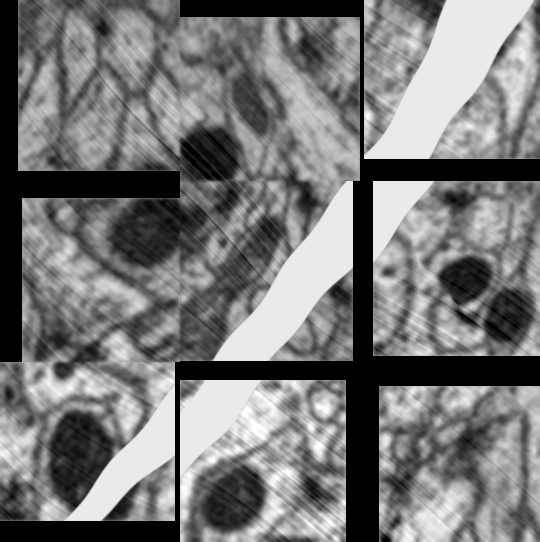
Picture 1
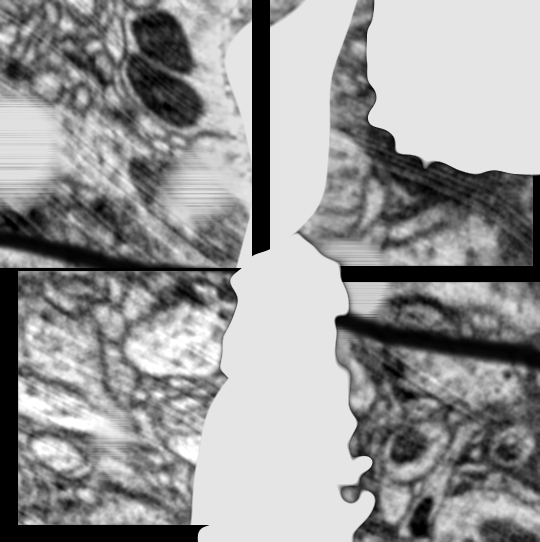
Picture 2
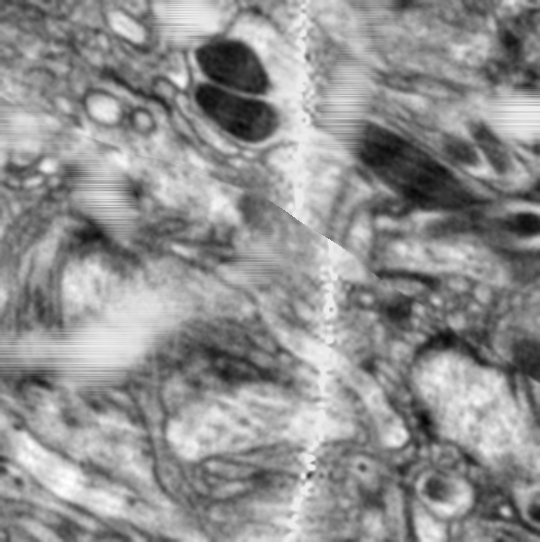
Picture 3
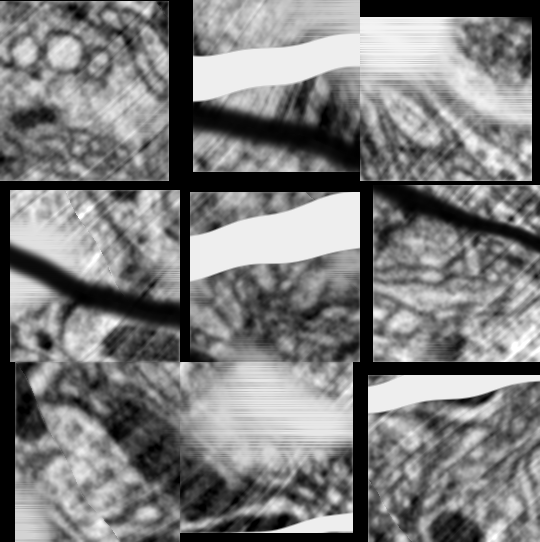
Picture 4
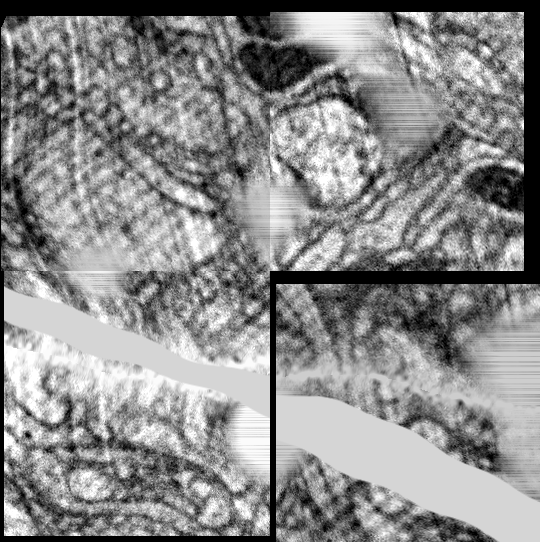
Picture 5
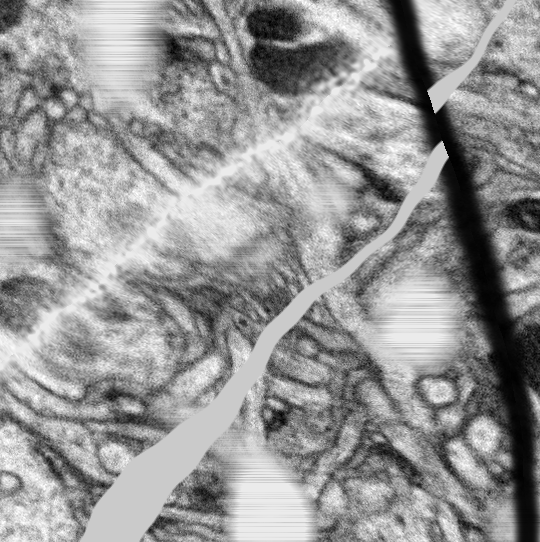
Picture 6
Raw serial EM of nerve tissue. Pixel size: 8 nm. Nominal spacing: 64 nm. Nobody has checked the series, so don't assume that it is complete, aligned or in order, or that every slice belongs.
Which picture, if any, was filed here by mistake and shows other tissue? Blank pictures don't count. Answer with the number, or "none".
1

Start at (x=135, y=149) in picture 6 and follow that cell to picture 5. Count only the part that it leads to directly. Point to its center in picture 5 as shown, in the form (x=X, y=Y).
(x=159, y=176)

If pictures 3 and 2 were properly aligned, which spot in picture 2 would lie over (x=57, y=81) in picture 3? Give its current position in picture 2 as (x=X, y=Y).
(x=2, y=54)

